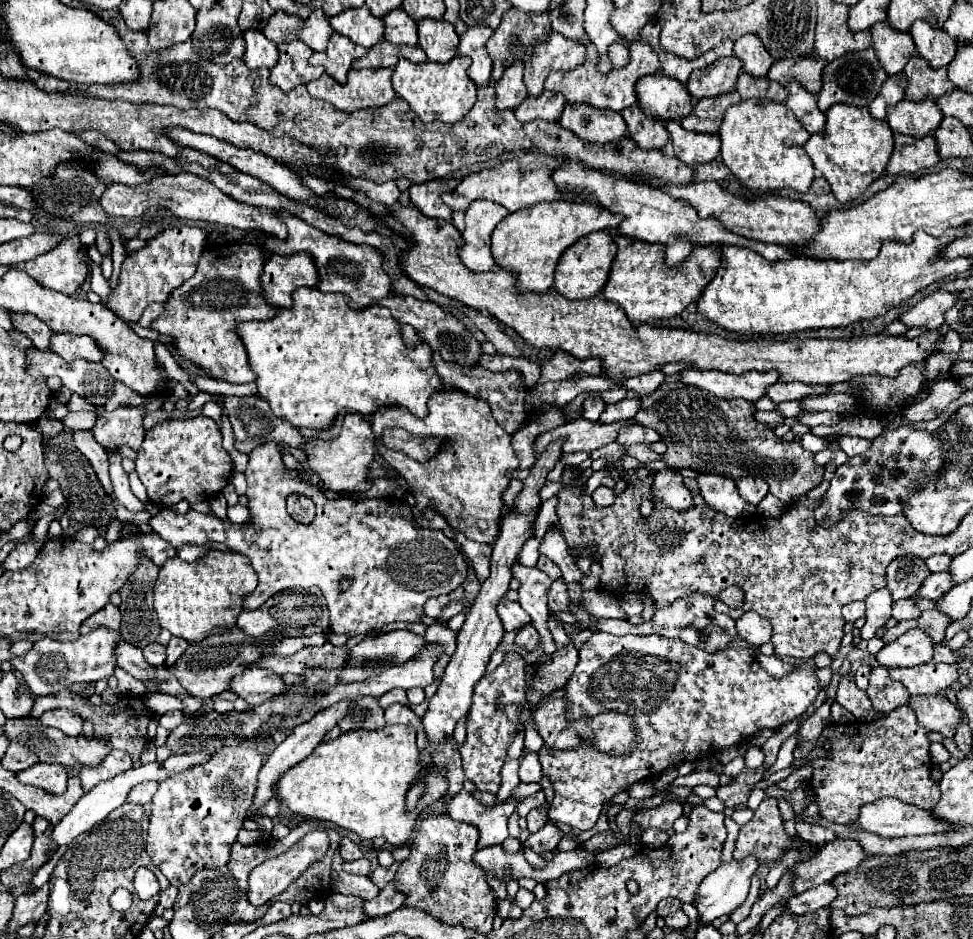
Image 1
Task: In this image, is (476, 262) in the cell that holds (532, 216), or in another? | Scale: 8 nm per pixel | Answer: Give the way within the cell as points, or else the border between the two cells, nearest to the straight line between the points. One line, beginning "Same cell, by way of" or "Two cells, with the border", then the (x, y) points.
Two cells, with the border (496, 264), (492, 252), (492, 234), (493, 231), (497, 228), (497, 225), (505, 217), (507, 217), (507, 215), (509, 215), (510, 212)

